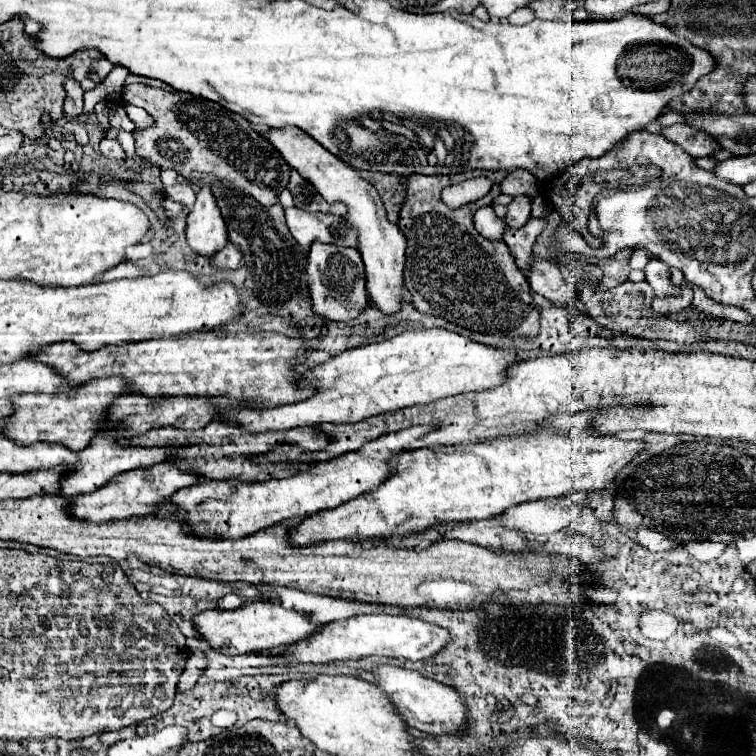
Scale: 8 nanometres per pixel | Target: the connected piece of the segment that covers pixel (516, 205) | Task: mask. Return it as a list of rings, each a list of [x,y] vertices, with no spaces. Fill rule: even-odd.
[[[520,195],[520,197],[514,197],[512,203],[506,207],[506,217],[504,221],[510,225],[510,227],[522,227],[528,219],[530,219],[530,199]]]

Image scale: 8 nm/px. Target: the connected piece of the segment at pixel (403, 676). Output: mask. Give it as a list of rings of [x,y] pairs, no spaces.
[[[374,665],[370,669],[370,675],[374,677],[374,685],[384,691],[386,699],[392,703],[392,707],[406,721],[408,727],[414,727],[428,735],[456,733],[464,729],[464,703],[460,701],[460,695],[448,685],[442,685],[434,679],[426,679],[416,671],[408,671],[396,665]]]

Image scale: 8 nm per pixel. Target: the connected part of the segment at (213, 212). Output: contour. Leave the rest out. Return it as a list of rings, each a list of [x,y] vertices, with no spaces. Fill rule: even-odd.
[[[208,185],[200,187],[196,195],[196,203],[188,213],[186,239],[188,239],[188,245],[198,255],[208,255],[208,257],[218,253],[228,241],[224,217]]]

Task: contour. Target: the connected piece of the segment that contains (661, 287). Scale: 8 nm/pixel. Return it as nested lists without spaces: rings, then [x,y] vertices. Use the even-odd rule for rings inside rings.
[[[650,257],[648,265],[644,267],[644,273],[646,273],[646,281],[652,285],[656,295],[676,293],[676,289],[670,287],[670,277],[668,277],[668,271],[662,261],[656,261],[654,257]]]

